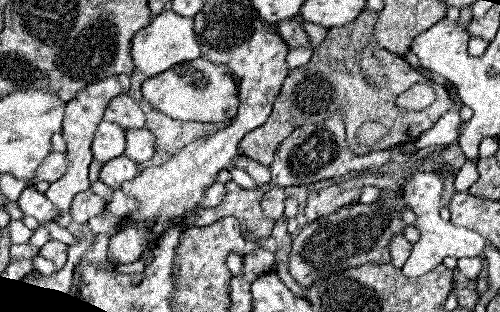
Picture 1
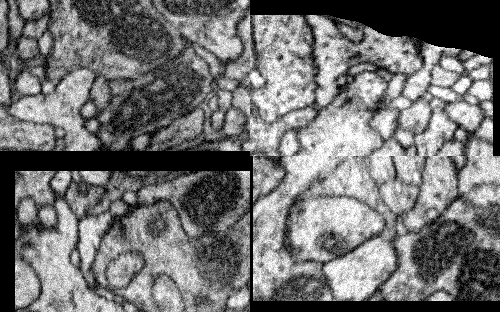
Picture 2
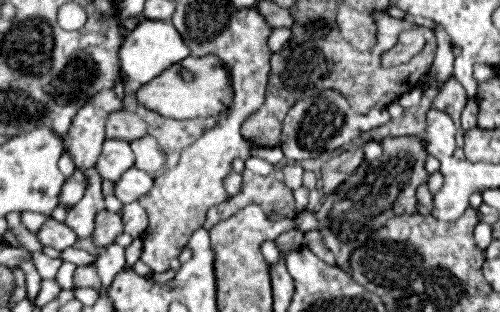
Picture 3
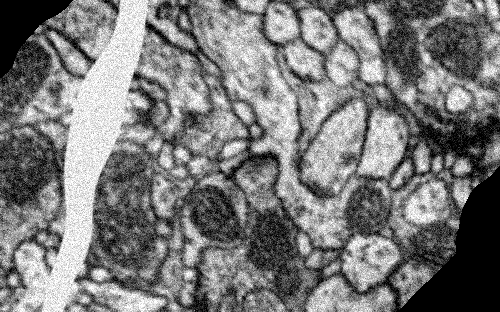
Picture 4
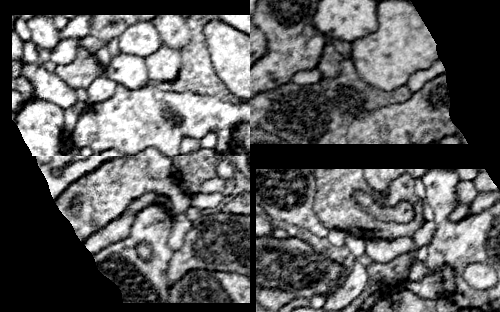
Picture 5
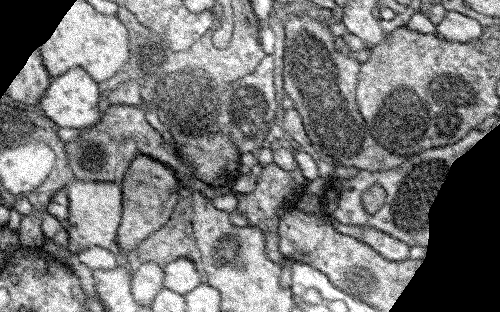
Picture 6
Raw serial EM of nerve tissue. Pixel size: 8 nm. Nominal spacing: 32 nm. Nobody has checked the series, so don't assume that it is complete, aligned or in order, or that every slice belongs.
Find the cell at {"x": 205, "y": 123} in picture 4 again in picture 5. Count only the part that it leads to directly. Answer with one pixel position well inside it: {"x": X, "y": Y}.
{"x": 192, "y": 164}

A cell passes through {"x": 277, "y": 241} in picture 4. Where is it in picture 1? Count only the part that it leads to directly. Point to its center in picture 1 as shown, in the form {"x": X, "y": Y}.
{"x": 332, "y": 81}

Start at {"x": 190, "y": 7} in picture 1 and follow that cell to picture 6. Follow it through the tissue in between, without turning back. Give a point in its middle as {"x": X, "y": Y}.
{"x": 57, "y": 207}

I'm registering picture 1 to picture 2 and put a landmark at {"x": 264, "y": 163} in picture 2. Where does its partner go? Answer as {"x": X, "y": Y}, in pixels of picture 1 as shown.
{"x": 255, "y": 154}

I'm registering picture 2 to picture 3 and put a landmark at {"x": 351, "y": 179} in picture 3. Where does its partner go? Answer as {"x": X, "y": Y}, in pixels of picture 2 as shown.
{"x": 172, "y": 118}

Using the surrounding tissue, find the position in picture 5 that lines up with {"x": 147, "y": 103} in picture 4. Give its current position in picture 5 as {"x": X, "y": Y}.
{"x": 153, "y": 210}

